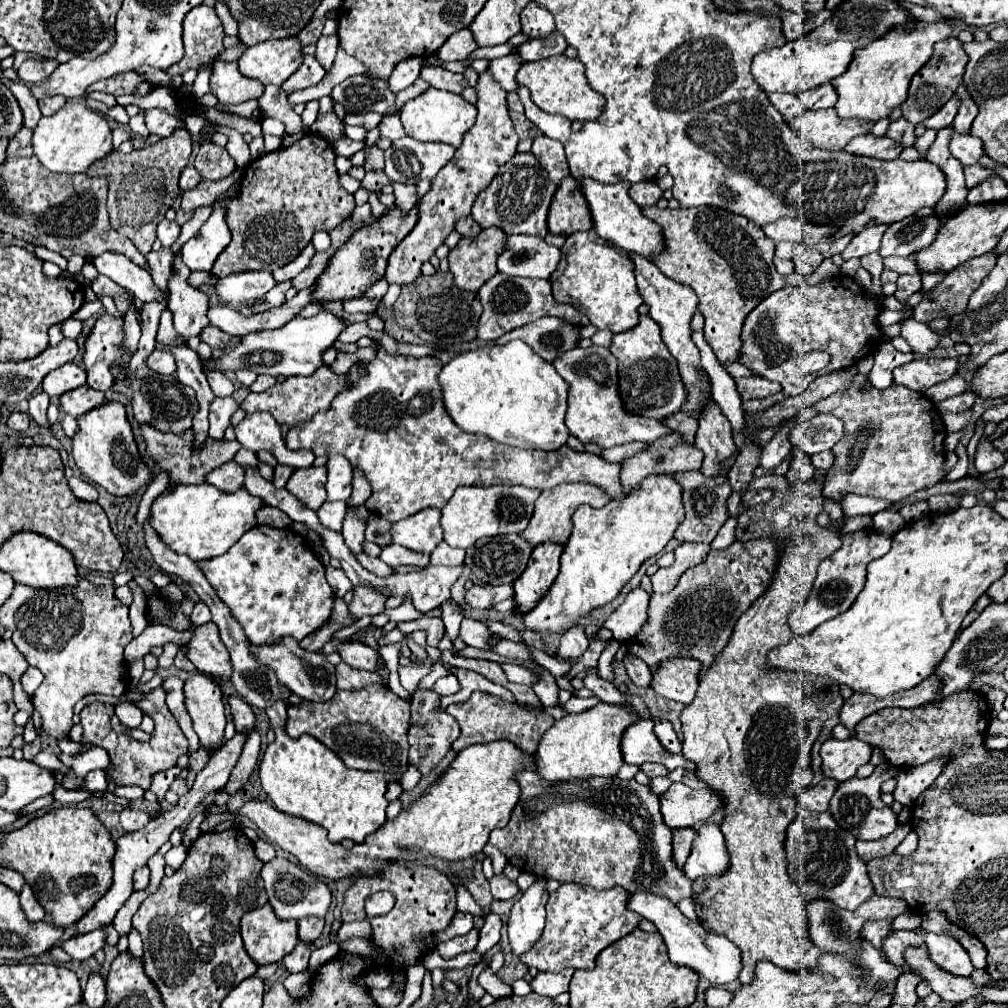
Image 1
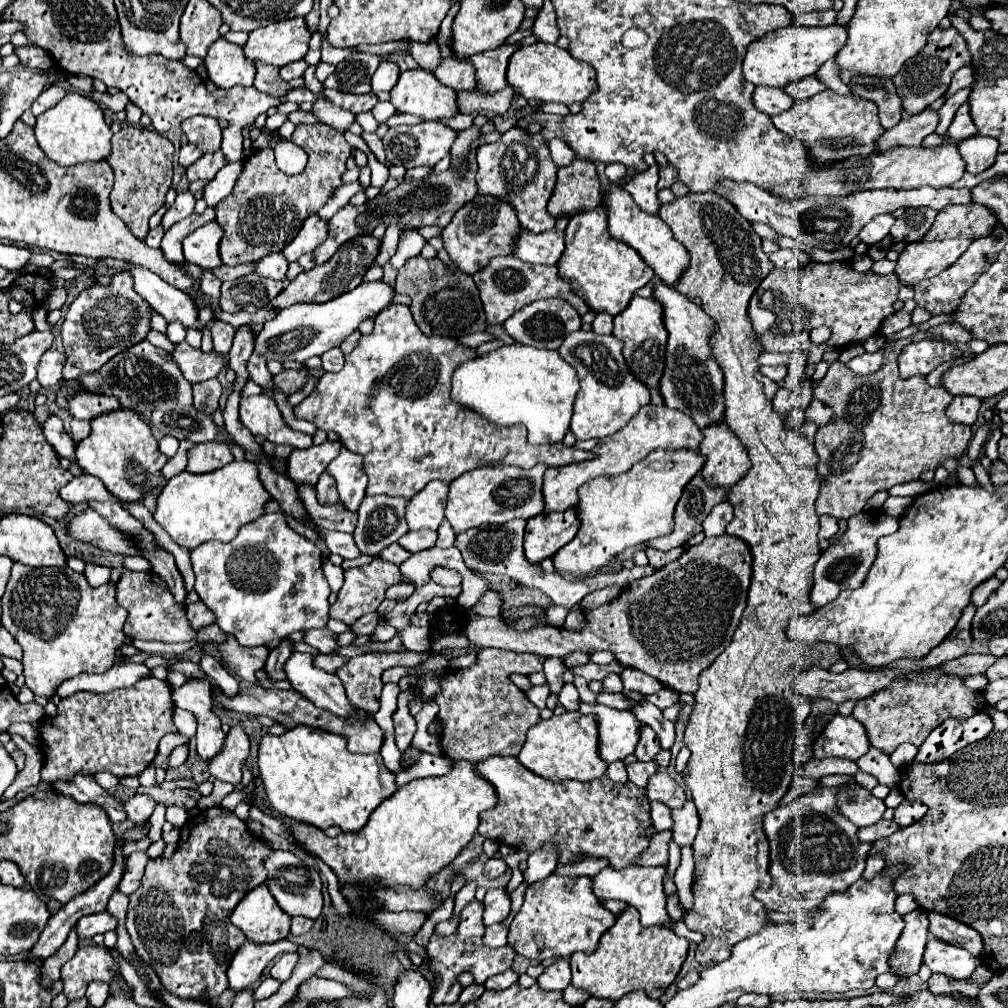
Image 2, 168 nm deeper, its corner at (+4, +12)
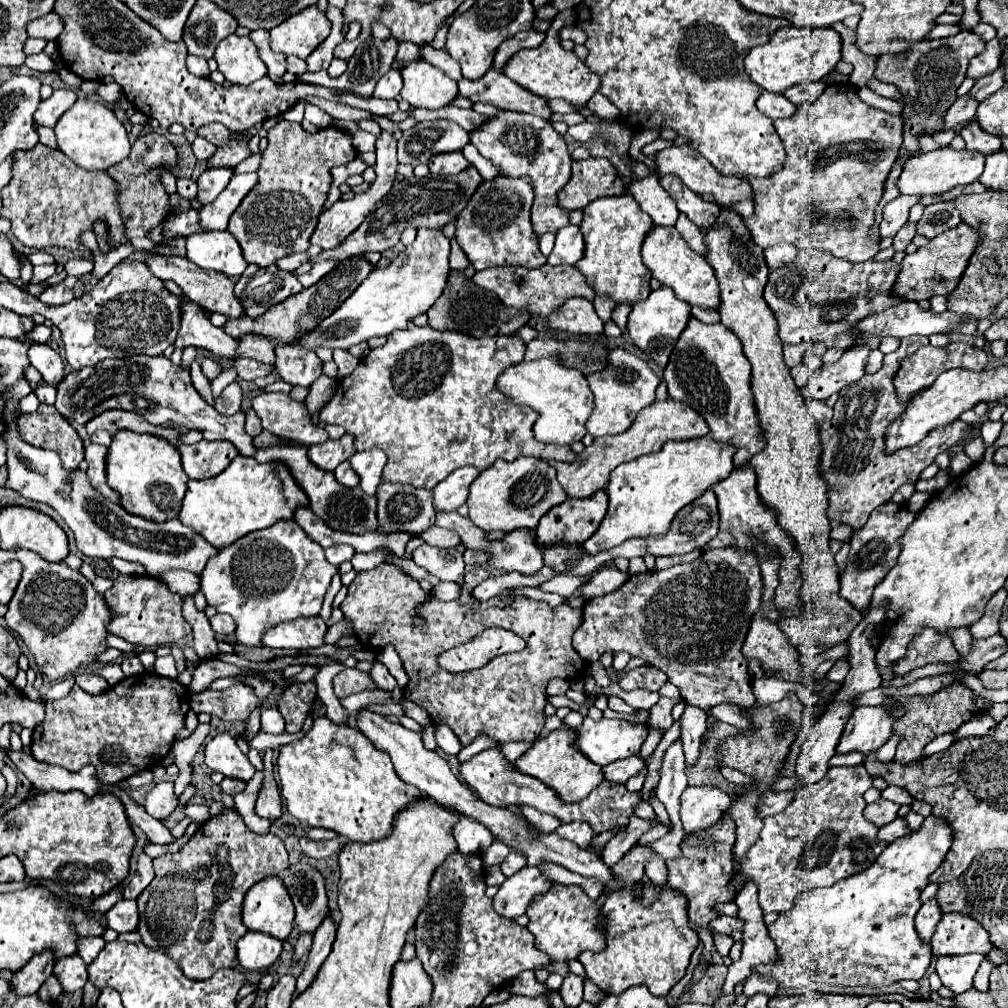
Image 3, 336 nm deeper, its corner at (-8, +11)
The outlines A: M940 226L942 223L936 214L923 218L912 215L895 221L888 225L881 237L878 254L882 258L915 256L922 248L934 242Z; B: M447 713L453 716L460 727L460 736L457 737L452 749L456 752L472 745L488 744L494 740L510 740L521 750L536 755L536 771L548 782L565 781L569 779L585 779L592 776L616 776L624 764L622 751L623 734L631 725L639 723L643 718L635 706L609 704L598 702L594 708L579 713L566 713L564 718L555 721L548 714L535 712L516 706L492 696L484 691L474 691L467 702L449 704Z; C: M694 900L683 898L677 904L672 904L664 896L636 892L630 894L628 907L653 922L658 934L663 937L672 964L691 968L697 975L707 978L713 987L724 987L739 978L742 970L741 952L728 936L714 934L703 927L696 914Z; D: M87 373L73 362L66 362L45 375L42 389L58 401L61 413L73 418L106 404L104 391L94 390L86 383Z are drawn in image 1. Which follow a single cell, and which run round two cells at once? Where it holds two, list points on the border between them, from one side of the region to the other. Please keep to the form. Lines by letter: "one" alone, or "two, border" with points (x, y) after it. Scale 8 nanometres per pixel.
A: one
B: two, border (555, 721), (542, 736), (536, 747), (536, 754)
C: two, border (675, 904), (687, 917), (701, 923)
D: two, border (86, 383), (68, 389), (55, 398)

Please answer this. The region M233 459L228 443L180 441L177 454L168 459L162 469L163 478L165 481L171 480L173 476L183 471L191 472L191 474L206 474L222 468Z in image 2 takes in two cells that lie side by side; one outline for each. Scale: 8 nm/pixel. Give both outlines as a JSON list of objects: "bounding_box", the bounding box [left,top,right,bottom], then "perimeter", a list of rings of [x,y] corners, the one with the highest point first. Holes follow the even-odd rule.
[{"bounding_box":[162,441,195,481],"perimeter":[[[180,441],[179,449],[175,457],[168,459],[167,464],[162,469],[163,478],[165,481],[171,480],[176,474],[185,471],[187,466],[186,454],[191,451],[195,443],[188,443],[188,441]]]},{"bounding_box":[185,441,234,474],"perimeter":[[[213,441],[195,443],[191,451],[187,451],[186,459],[185,471],[191,474],[206,474],[229,464],[234,457],[228,443]]]}]

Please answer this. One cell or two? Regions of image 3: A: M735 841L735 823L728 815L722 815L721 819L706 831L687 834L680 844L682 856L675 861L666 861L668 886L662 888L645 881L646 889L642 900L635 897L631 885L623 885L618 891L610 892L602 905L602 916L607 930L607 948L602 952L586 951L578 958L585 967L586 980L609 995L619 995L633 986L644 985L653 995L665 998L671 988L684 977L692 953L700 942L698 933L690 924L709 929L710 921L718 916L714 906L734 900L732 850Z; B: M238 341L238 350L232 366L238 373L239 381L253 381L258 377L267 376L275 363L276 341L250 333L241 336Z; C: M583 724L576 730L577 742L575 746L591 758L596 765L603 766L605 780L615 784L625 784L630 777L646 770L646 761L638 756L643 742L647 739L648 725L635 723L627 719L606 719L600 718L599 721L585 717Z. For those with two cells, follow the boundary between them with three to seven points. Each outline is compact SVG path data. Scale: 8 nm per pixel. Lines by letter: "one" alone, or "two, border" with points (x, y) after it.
A: two, border (668, 886), (684, 896), (687, 920), (690, 923)
B: two, border (236, 357), (247, 356), (272, 365)
C: two, border (637, 755), (619, 758), (603, 766)

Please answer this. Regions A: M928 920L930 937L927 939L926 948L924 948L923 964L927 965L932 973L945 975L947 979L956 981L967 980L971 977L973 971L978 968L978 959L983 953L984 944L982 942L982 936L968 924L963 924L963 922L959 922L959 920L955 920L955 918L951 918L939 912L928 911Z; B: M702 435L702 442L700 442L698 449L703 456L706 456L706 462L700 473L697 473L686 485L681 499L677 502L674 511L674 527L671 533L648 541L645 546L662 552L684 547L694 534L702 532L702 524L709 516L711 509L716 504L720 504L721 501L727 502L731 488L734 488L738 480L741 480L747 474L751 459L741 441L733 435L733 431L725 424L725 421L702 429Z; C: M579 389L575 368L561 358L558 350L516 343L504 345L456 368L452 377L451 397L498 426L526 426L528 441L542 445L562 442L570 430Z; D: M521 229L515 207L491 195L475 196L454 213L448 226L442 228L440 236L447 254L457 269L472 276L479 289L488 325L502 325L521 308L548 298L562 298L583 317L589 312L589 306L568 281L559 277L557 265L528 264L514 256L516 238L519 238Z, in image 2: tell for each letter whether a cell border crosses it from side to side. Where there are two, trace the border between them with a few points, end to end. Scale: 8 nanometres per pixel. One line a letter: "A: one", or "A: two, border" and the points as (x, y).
A: two, border (930, 937), (963, 947), (978, 958)
B: two, border (700, 472), (700, 475), (712, 487), (718, 486), (723, 491), (722, 500)
C: one
D: two, border (513, 255), (496, 255), (471, 275)

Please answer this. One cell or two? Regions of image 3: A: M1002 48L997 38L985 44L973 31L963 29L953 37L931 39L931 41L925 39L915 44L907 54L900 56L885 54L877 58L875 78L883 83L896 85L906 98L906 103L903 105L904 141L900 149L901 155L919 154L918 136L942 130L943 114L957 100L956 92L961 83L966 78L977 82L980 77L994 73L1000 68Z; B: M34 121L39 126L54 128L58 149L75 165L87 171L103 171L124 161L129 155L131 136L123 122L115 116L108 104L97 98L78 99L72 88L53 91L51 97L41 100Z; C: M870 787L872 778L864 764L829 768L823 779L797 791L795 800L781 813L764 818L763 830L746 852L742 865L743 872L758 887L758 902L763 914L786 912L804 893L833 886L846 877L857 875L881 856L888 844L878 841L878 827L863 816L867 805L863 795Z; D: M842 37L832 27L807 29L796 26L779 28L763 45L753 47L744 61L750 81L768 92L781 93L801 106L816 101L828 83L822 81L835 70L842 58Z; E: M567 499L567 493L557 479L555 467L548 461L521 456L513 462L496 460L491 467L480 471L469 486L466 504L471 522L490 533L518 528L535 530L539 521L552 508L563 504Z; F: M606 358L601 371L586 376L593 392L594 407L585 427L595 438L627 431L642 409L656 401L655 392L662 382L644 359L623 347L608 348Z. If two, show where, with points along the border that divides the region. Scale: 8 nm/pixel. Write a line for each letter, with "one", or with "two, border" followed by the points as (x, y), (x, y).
A: two, border (986, 44), (984, 49), (968, 63), (965, 71), (966, 77)
B: two, border (77, 98), (59, 117), (54, 127)
C: one
D: two, border (820, 80), (795, 83), (781, 93)
E: one
F: one

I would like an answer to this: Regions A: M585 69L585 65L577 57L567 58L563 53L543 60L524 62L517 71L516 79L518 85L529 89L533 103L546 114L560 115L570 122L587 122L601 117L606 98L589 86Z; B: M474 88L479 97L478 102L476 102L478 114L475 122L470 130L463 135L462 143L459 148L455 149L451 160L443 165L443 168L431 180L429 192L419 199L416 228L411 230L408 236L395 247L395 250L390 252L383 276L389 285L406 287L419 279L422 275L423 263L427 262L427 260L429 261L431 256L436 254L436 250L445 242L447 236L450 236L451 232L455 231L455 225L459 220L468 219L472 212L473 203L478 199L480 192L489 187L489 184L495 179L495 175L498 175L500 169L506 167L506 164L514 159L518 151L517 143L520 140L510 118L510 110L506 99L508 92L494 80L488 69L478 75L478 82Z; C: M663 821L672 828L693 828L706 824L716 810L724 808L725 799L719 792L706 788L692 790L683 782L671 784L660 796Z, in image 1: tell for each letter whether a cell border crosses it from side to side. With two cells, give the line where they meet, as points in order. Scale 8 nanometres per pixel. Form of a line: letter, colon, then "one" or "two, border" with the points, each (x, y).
A: one
B: one
C: one

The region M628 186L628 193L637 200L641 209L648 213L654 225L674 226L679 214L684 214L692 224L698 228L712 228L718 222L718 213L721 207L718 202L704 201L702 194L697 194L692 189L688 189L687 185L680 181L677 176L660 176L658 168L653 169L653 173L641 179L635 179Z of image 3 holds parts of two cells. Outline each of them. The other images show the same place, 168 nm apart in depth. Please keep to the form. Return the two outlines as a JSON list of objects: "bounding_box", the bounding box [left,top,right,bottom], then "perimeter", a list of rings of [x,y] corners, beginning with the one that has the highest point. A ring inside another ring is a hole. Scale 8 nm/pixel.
[{"bounding_box":[628,168,680,226],"perimeter":[[[658,168],[653,173],[641,179],[635,179],[628,186],[628,193],[637,200],[641,209],[648,213],[654,225],[674,226],[680,211],[671,195],[662,188]]]},{"bounding_box":[660,176,721,228],"perimeter":[[[660,176],[662,188],[671,195],[672,200],[676,203],[676,208],[692,224],[698,228],[712,228],[718,222],[718,213],[721,207],[718,202],[704,201],[702,194],[697,194],[692,189],[688,189],[687,185],[680,181],[677,176]]]}]

